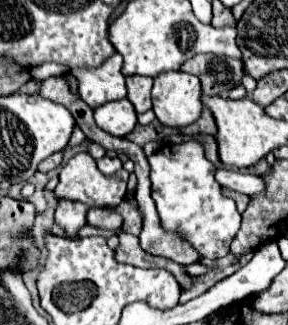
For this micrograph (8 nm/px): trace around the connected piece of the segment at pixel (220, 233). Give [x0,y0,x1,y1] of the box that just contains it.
[148,140,240,258]

